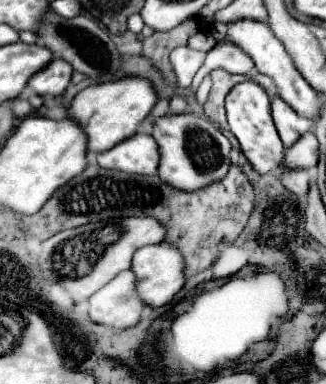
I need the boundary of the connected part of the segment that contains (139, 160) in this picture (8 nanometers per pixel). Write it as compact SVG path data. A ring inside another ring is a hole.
M135 133L129 139L117 143L113 149L99 153L97 157L99 167L125 171L131 175L153 175L157 173L157 163L161 153L157 151L157 143L151 135Z

